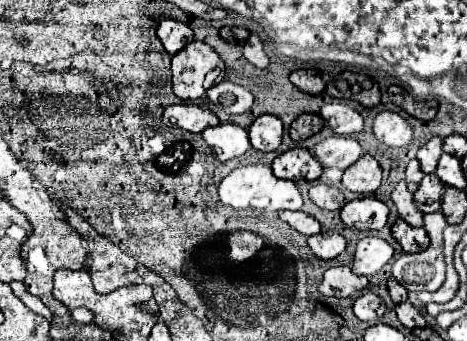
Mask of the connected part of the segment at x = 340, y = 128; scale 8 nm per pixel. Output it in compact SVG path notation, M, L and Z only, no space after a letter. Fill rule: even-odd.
M327 104L321 108L321 116L325 120L335 120L333 132L339 136L351 136L363 128L363 116L345 104Z

